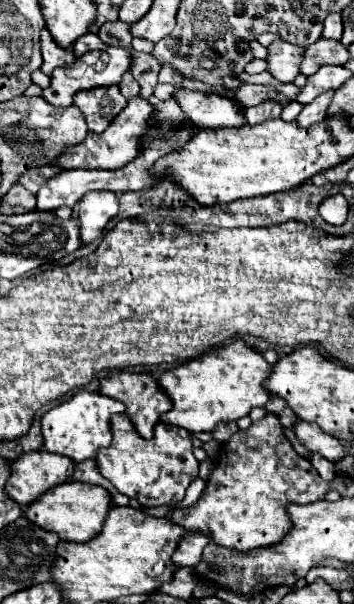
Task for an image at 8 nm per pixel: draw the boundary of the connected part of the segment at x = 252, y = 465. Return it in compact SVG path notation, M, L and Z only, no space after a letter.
M268 413L264 419L254 421L246 431L236 431L224 445L220 453L218 467L210 473L206 481L206 489L200 501L192 507L178 507L170 513L170 519L184 529L204 531L212 535L212 541L230 549L250 551L258 547L276 545L284 539L284 535L292 529L292 521L288 517L290 503L312 503L324 499L324 495L334 489L334 481L324 481L314 465L298 455L292 443L282 435L282 425L274 413Z

